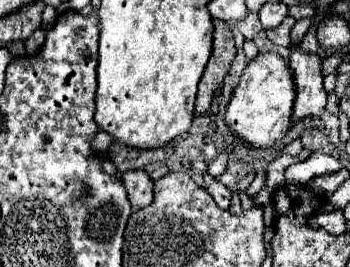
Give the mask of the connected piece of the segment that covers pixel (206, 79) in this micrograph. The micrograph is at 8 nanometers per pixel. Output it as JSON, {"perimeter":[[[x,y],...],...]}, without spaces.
{"perimeter":[[[219,19],[213,21],[215,23],[215,37],[213,37],[213,53],[209,57],[209,63],[205,67],[205,73],[201,77],[199,83],[199,91],[197,91],[197,105],[195,105],[195,113],[197,115],[205,115],[213,103],[213,97],[217,93],[217,89],[221,87],[233,59],[235,59],[235,43],[233,43],[233,33],[231,27]]]}

